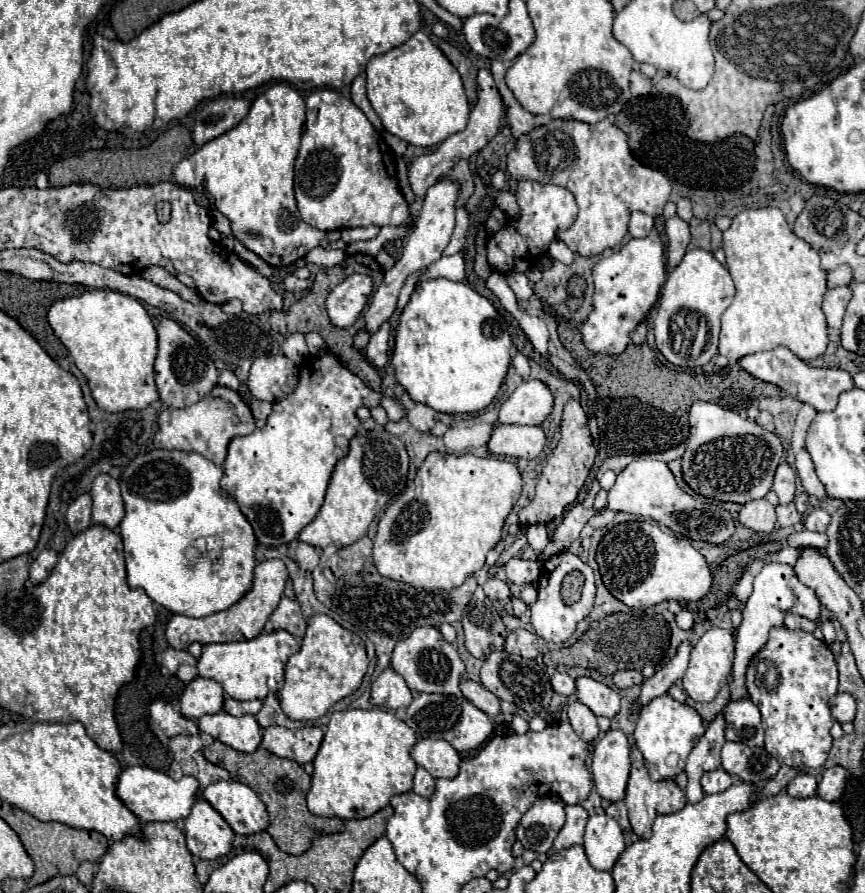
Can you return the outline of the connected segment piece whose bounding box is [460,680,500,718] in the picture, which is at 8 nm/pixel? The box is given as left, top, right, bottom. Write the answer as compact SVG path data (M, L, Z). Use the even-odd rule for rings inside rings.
M462 680L460 690L462 690L464 698L468 698L476 708L486 712L490 718L494 718L500 712L498 698L490 690L486 690L482 684L472 682L472 680Z

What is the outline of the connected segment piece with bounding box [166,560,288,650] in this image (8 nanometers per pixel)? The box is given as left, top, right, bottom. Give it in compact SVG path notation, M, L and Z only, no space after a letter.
M282 560L258 562L256 568L254 568L252 588L230 608L226 608L222 612L214 612L206 618L190 618L190 616L180 616L180 614L172 616L172 620L166 626L168 644L172 648L178 648L178 650L188 650L188 646L192 642L210 644L210 642L234 642L234 640L256 638L262 632L264 622L268 620L268 616L276 610L276 606L282 598L286 580L288 580L288 570L286 570Z

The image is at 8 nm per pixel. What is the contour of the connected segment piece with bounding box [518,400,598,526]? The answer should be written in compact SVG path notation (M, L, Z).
M568 400L564 406L564 414L562 414L562 422L560 422L560 440L558 446L554 448L552 454L546 456L546 464L544 470L540 474L540 480L536 484L536 494L530 500L528 506L520 508L518 512L518 520L522 526L530 526L530 524L546 524L554 518L560 518L564 514L564 508L568 504L572 504L594 464L596 458L596 446L592 446L590 440L590 430L586 424L586 412L580 406L578 400Z

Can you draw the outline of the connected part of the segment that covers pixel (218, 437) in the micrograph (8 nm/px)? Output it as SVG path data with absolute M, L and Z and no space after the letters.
M216 386L208 398L186 406L186 408L166 408L158 416L158 430L154 434L154 446L162 450L182 450L182 452L196 452L204 458L222 466L226 458L226 446L234 436L246 436L256 430L256 420L252 416L250 406L244 398L226 386Z

